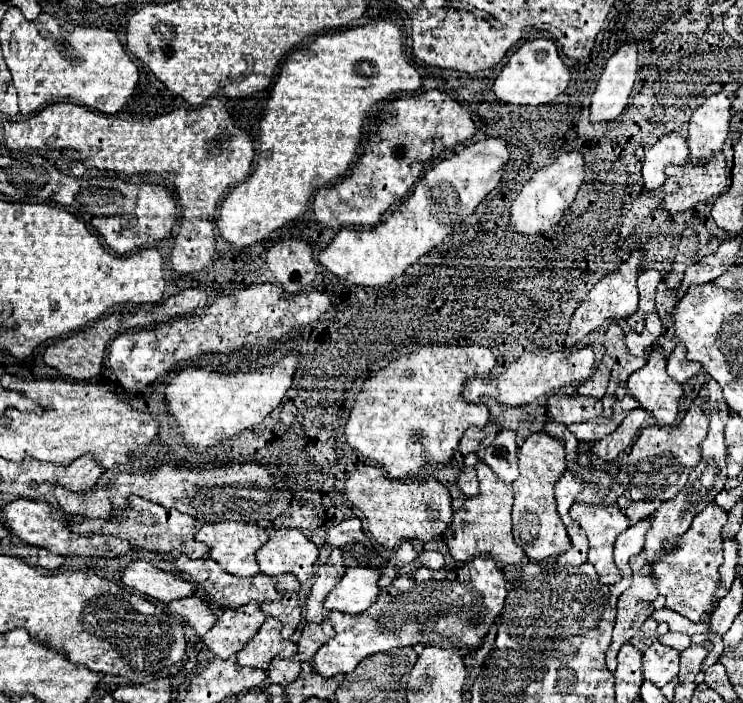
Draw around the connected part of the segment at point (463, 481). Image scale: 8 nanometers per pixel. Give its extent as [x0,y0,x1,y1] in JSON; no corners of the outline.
[458,453,480,497]

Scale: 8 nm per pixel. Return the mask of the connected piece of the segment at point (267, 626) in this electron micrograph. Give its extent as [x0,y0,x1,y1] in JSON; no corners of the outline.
[236,617,296,669]

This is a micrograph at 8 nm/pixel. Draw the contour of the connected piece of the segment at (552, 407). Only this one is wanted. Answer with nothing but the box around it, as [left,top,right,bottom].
[548,395,602,425]

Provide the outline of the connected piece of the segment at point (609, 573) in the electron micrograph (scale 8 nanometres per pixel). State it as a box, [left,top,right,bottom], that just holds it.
[570,505,630,585]

